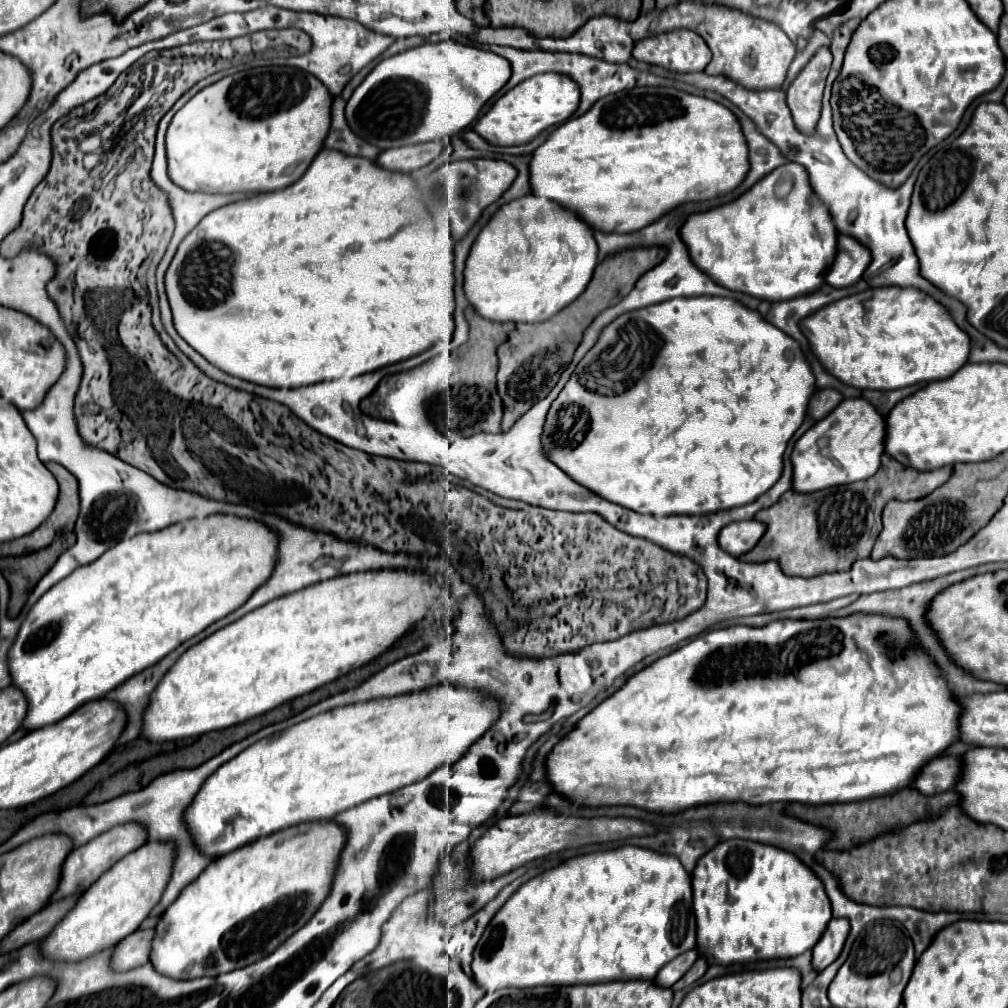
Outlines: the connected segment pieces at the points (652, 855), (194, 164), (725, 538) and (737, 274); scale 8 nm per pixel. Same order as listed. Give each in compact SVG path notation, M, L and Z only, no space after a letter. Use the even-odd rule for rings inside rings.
M618 846L612 850L596 850L588 852L582 856L574 856L538 876L522 884L510 900L498 910L498 914L492 918L488 924L486 932L482 934L476 950L474 950L474 962L472 962L472 972L476 984L486 990L500 990L504 986L514 986L514 988L528 988L528 986L572 986L572 984L598 984L598 982L610 982L610 980L630 980L630 978L640 978L640 980L654 980L658 970L674 960L678 954L690 950L696 946L696 916L692 906L692 886L690 886L690 874L684 870L680 860L672 854L660 854L648 848L640 846Z
M264 66L230 74L192 96L166 130L168 176L188 192L248 194L272 192L294 184L320 152L330 126L332 94L308 72L290 66Z
M756 520L732 522L720 530L718 544L728 554L742 556L748 550L752 550L752 546L756 546L756 542L762 538L762 534L764 534L762 522L756 522Z
M784 164L776 170L772 170L764 180L758 180L748 192L744 192L740 198L736 198L734 202L728 202L724 206L718 206L718 208L712 208L708 212L696 212L696 214L690 214L688 220L684 222L684 226L680 228L680 238L682 242L686 244L688 248L688 254L690 254L690 260L704 272L708 274L716 284L728 288L728 290L736 290L736 292L744 292L744 294L750 294L754 298L760 298L760 300L768 300L768 302L778 302L778 300L788 300L788 298L796 298L800 294L808 294L816 288L820 288L824 284L824 270L828 268L828 262L832 262L832 254L836 254L836 226L832 222L832 216L828 212L828 208L820 202L820 198L814 194L814 190L810 188L808 184L808 174L806 170L800 166L800 164Z

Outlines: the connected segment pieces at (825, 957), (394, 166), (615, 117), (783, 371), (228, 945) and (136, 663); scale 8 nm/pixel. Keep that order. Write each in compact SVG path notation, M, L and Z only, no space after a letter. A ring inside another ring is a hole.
M832 918L826 932L818 940L818 944L812 950L812 962L816 970L824 970L830 966L842 952L844 942L850 934L850 922L846 918Z
M426 142L426 144L416 144L416 146L404 146L404 148L392 148L380 152L376 158L376 164L382 166L384 170L392 172L412 172L418 170L426 164L430 164L442 150L446 142Z
M632 88L620 94L610 94L608 98L600 98L600 102L596 102L588 112L584 112L578 118L570 118L568 122L564 122L562 126L558 126L548 140L538 146L532 154L530 160L530 186L532 186L532 194L548 198L568 210L572 210L578 218L582 218L590 228L600 230L600 232L618 232L618 234L628 234L628 232L636 232L648 224L652 224L656 218L660 218L662 214L666 214L668 210L684 204L684 202L698 202L698 200L710 200L716 198L720 194L732 192L746 176L748 172L748 148L746 148L746 140L742 136L740 124L736 120L736 116L722 104L702 98L702 96L692 96L686 94L682 90L676 88Z
M698 296L698 298L672 298L660 304L652 304L648 308L632 310L622 316L618 316L614 322L610 322L598 342L586 352L584 358L602 358L598 364L580 364L576 366L574 374L558 394L558 398L552 402L546 424L542 432L542 448L550 462L554 462L560 470L564 470L574 482L588 488L590 492L598 494L600 498L614 502L618 506L624 506L628 510L640 512L640 514L654 514L654 516L668 516L668 514L710 514L720 512L736 506L744 506L758 496L762 496L766 490L772 488L772 484L782 474L782 456L788 446L788 440L792 434L800 428L804 420L804 410L808 406L808 398L814 390L814 376L810 372L810 366L798 346L796 340L788 338L782 330L776 330L770 322L766 322L756 310L748 310L742 304L730 300L730 298L718 298L718 296ZM590 370L602 370L600 374L614 374L614 372L628 372L632 370L630 382L624 384L624 392L620 394L598 394L594 390L588 390L584 382L580 382L580 374L588 374Z
M332 820L306 822L292 830L280 830L280 834L260 838L260 842L252 842L252 846L244 846L210 862L206 870L180 892L154 926L150 948L150 964L154 970L174 980L216 978L272 954L284 938L292 936L308 918L312 918L320 902L328 896L332 862L336 862L336 850L340 850L342 840L344 834L340 834L340 826L332 826Z
M236 516L194 518L194 520L188 520L188 522L178 522L176 526L168 526L168 530L158 530L156 534L138 534L136 538L124 540L124 542L116 544L114 548L106 550L96 562L92 562L88 566L82 566L82 568L76 568L68 578L64 578L56 586L52 586L52 590L48 590L30 608L26 620L22 622L22 626L18 630L18 636L14 640L14 644L8 650L8 670L10 670L12 686L18 688L28 702L28 712L26 712L20 728L30 732L30 730L38 730L42 726L60 722L62 718L70 716L76 708L80 708L84 702L104 698L110 690L114 690L116 686L126 682L130 676L134 676L134 674L154 666L156 662L160 662L178 644L182 644L188 638L200 634L204 628L208 628L216 620L234 612L238 606L242 606L250 598L252 590L256 590L256 586L260 586L260 582L266 582L268 574L272 574L272 568L274 568L274 562L276 562L276 546L278 546L276 542L278 542L276 534L270 532L264 524L254 522L254 520L244 520L244 518L236 518Z

